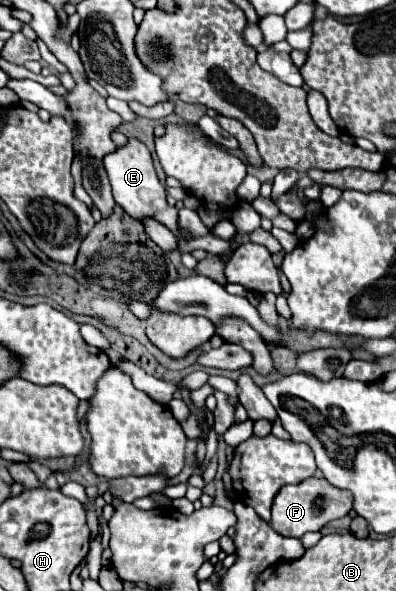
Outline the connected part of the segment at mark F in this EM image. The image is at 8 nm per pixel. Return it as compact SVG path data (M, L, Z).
M308 478L306 482L284 486L278 492L278 498L274 500L274 506L272 506L270 524L282 536L300 538L306 532L322 530L322 526L326 526L336 518L346 516L350 510L352 510L350 494L342 494L342 490L334 490L334 486L330 486L330 482L326 482L324 478Z

